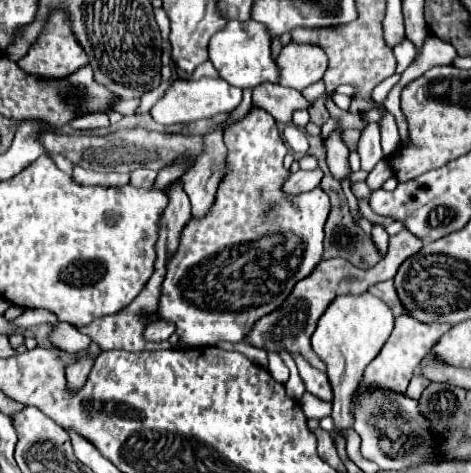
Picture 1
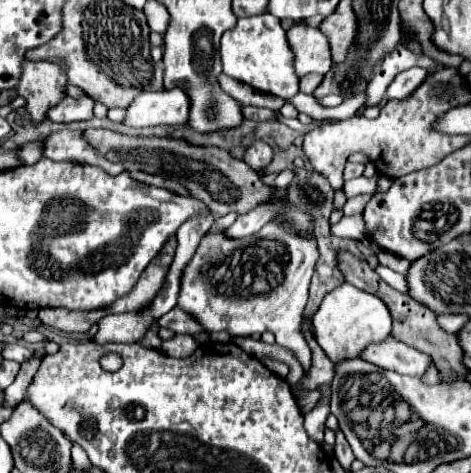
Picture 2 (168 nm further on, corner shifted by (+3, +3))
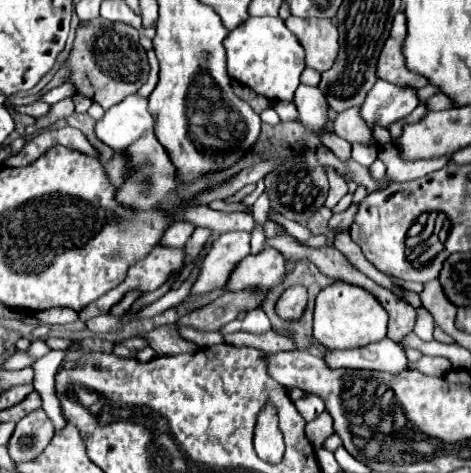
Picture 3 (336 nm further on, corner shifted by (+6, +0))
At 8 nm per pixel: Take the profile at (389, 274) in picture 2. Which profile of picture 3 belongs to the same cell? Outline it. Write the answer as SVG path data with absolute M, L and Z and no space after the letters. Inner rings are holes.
M416 307L416 327L414 327L414 333L424 339L424 341L430 341L432 339L432 333L434 333L434 321L432 321L432 315L424 309L424 307Z

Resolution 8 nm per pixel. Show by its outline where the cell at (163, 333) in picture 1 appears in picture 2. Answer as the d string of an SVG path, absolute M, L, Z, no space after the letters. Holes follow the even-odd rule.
M175 306L165 316L161 316L159 326L169 328L173 332L185 332L185 334L203 334L203 332L207 332L189 312L181 310L179 306Z

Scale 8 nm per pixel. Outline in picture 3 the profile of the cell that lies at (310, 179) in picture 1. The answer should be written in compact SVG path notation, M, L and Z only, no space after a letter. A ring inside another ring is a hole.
M230 231L220 235L210 253L206 255L202 263L200 277L192 285L190 295L204 295L210 291L216 291L224 287L224 281L228 279L228 273L240 259L244 259L250 253L250 233L246 231Z

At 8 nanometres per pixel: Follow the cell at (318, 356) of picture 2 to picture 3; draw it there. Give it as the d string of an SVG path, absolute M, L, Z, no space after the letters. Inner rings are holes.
M312 393L304 395L304 399L300 399L300 403L294 403L294 405L306 421L312 421L318 413L324 411L324 401L318 395L312 395Z

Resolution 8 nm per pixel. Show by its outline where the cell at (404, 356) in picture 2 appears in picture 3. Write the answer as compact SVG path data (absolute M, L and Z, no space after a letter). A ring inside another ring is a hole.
M382 339L376 343L370 343L366 347L356 349L344 349L344 351L330 351L326 353L326 363L330 367L346 367L346 369L372 369L372 371L388 371L388 373L400 373L408 369L408 357L406 351L392 343L392 339Z

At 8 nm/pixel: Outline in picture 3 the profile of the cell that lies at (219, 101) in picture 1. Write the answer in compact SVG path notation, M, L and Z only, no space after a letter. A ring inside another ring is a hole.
M130 95L106 111L96 123L96 135L112 149L130 147L144 131L154 131L156 117L148 111L148 97Z

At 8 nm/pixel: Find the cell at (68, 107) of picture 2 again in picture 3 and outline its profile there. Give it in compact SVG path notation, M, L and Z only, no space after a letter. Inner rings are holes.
M36 101L36 103L30 103L30 105L16 107L16 111L20 111L20 113L26 113L26 115L32 115L34 119L48 115L48 113L50 113L50 109L52 109L52 107L50 107L48 103L44 103L44 101Z

